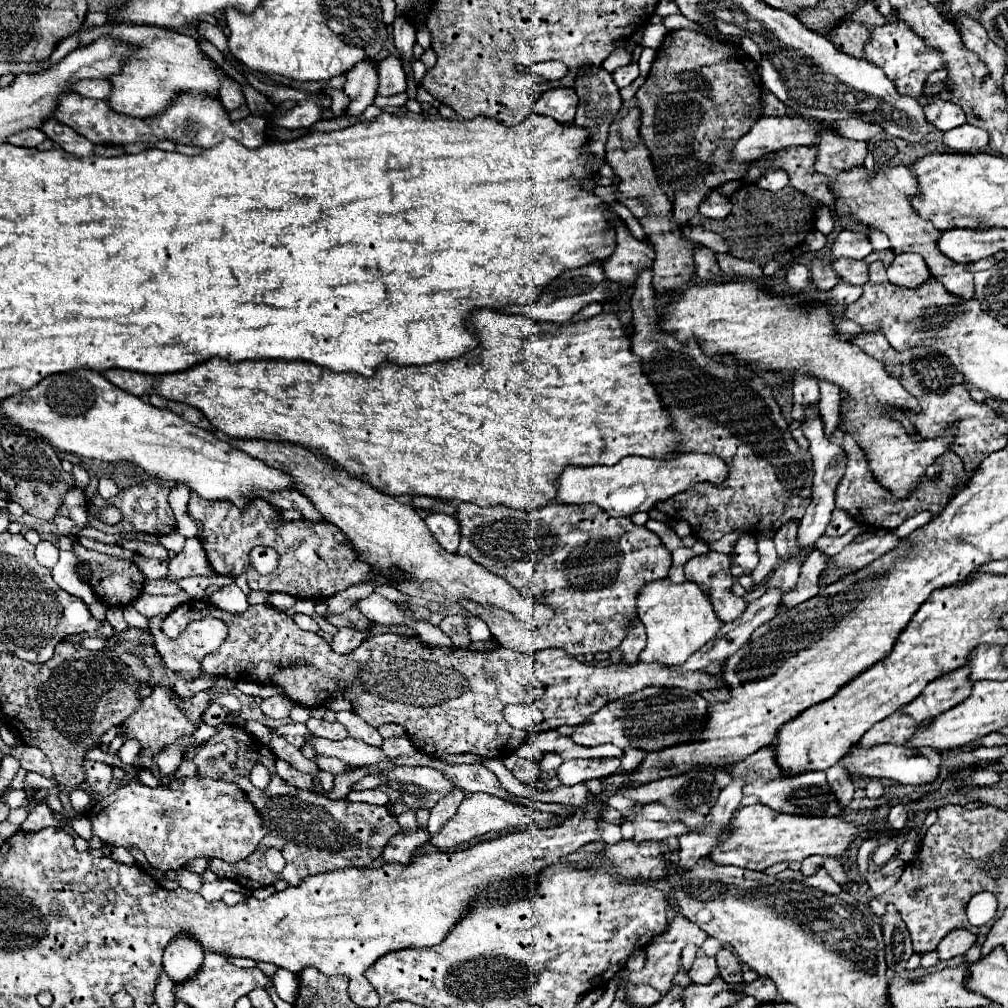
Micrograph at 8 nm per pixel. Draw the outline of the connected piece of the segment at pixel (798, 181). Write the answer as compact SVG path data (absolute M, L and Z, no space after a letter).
M797 146L797 148L779 150L771 166L785 170L789 174L789 184L797 192L811 196L813 200L833 210L835 208L834 195L829 190L827 176L815 170L815 160L817 160L817 152L813 148Z

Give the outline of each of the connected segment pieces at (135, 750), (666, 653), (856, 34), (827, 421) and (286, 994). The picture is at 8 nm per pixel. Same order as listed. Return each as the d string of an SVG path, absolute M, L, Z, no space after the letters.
M131 739L126 741L118 751L118 756L126 766L134 763L140 751L140 744L137 740Z
M665 578L645 584L637 598L637 618L647 630L647 646L639 654L639 660L667 666L683 665L693 652L713 640L721 628L721 620L715 616L711 600L691 580L675 584Z
M843 22L831 32L831 42L835 48L855 58L863 58L863 46L867 44L867 38L871 38L871 30L859 22Z
M819 382L821 390L821 402L819 402L819 414L823 414L823 428L827 430L827 438L831 438L833 430L837 428L841 416L839 416L839 404L841 404L841 392L837 386L829 382Z
M277 970L271 978L275 990L279 992L279 998L283 998L285 1002L289 1004L295 1004L295 998L297 998L297 992L299 992L299 978L297 974L291 974L287 970Z

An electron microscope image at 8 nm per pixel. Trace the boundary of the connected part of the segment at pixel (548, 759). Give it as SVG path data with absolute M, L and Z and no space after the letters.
M544 754L543 758L537 762L541 771L549 771L557 769L563 763L563 759L559 754Z

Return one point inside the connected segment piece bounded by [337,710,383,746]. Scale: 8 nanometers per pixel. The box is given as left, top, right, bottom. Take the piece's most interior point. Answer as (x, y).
(357, 727)

